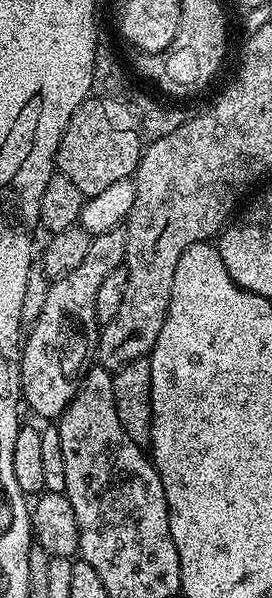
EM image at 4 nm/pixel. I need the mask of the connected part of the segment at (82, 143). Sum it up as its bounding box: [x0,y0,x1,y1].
[55,99,141,199]

